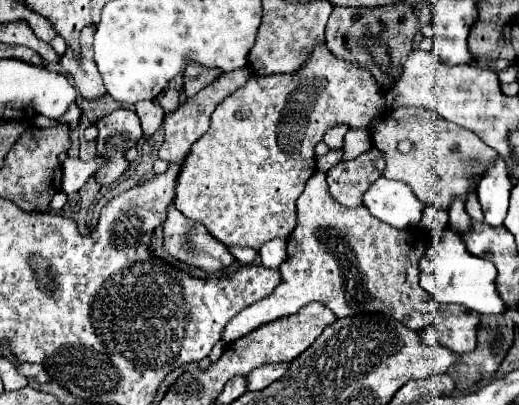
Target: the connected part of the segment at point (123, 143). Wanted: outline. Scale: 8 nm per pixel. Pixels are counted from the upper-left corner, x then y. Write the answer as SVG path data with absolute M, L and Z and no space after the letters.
M123 108L101 118L97 122L97 130L97 152L107 156L111 162L103 170L99 170L95 178L101 186L109 186L127 170L129 162L123 160L123 152L141 140L143 130L139 124L139 116Z

